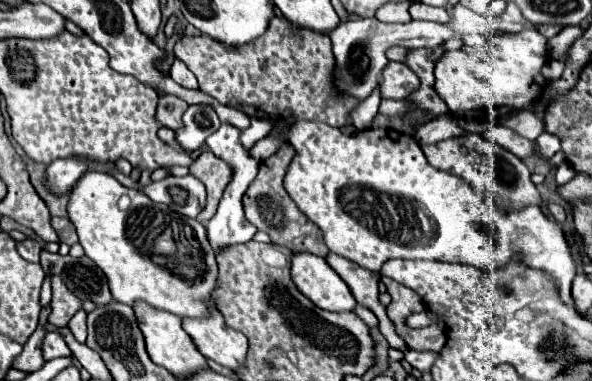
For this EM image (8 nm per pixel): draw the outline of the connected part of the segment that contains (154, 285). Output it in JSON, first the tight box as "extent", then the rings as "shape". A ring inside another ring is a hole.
{"extent":[66,170,218,318],"shape":[[[94,170],[78,178],[66,210],[86,256],[106,274],[116,302],[132,306],[136,300],[144,300],[180,318],[208,316],[208,306],[214,306],[210,292],[216,288],[218,266],[206,240],[206,230],[198,220],[172,212],[166,204],[152,202],[142,190],[126,188],[114,176]],[[124,194],[132,200],[128,210],[118,208],[118,200]],[[166,228],[172,228],[176,252],[160,256],[152,250],[152,244]]]}

